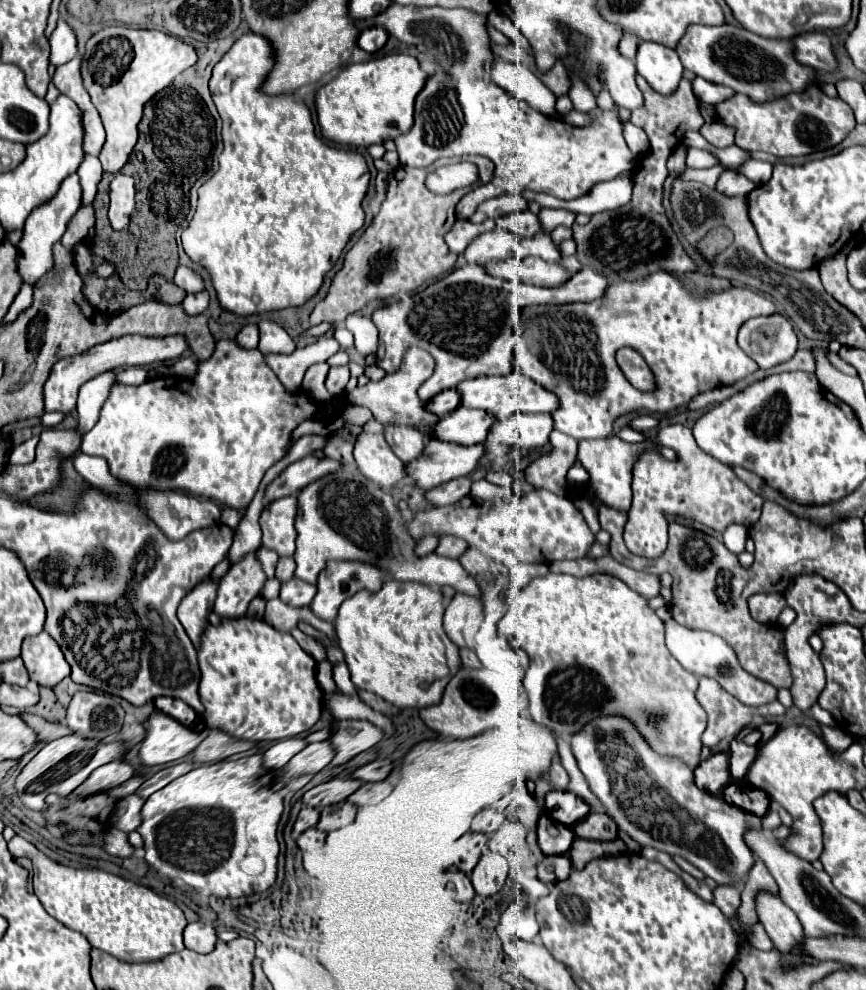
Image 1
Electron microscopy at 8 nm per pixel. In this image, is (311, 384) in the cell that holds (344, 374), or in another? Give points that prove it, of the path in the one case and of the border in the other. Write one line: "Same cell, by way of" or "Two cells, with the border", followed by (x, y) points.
Two cells, with the border (330, 366), (325, 386), (328, 390), (328, 393), (331, 393), (331, 396)

